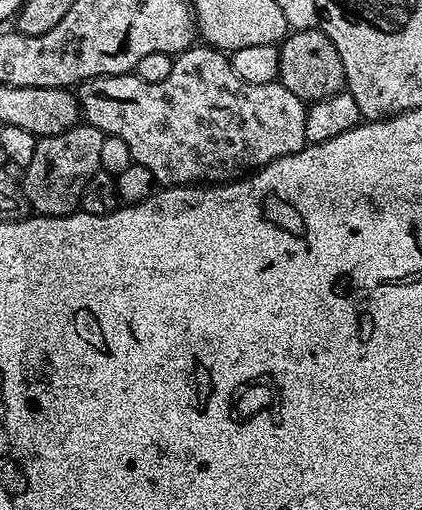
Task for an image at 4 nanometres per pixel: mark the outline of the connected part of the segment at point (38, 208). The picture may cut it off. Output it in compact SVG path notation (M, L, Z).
M78 123L59 135L38 140L34 158L23 169L23 192L34 214L43 217L65 217L69 213L78 212L87 179L91 179L91 175L95 175L101 168L99 155L105 136L106 134L93 125Z

